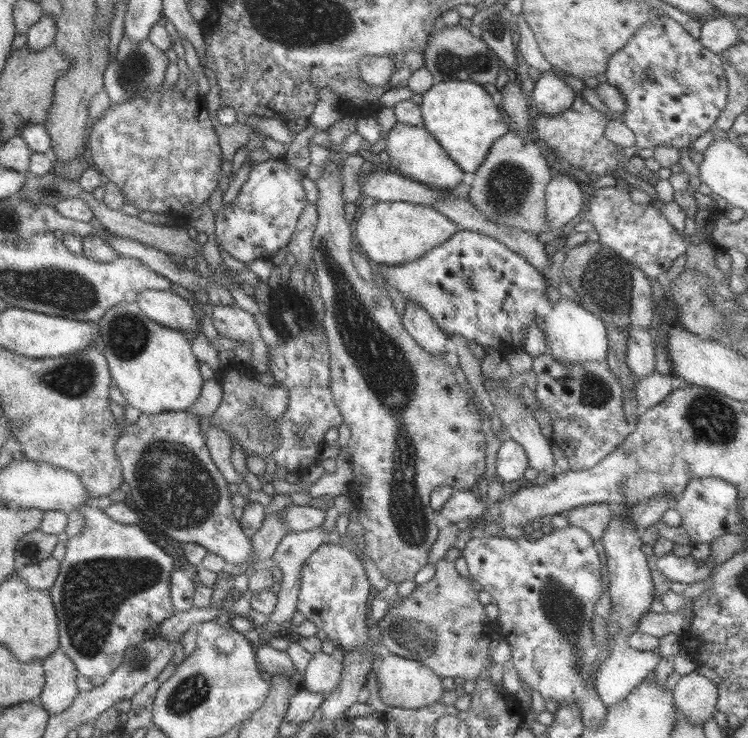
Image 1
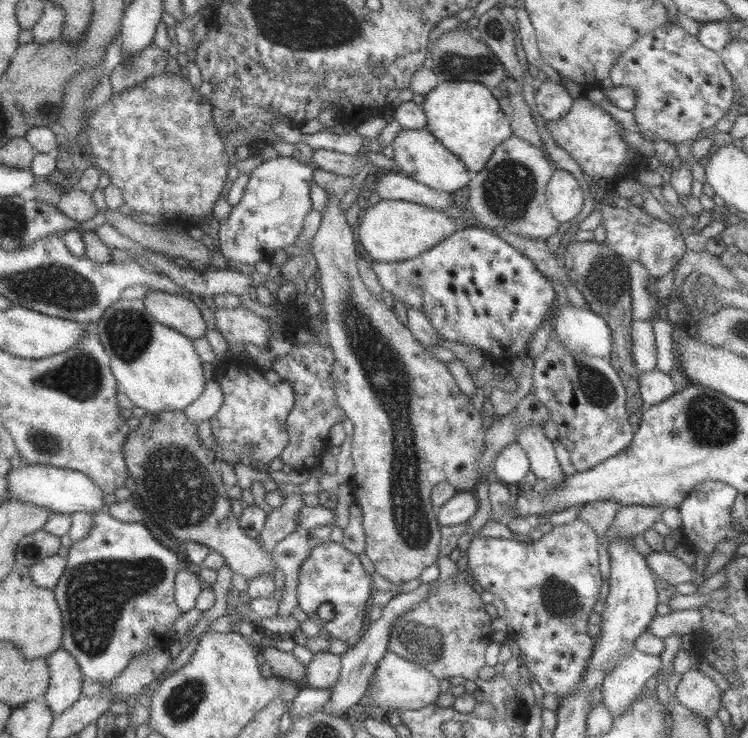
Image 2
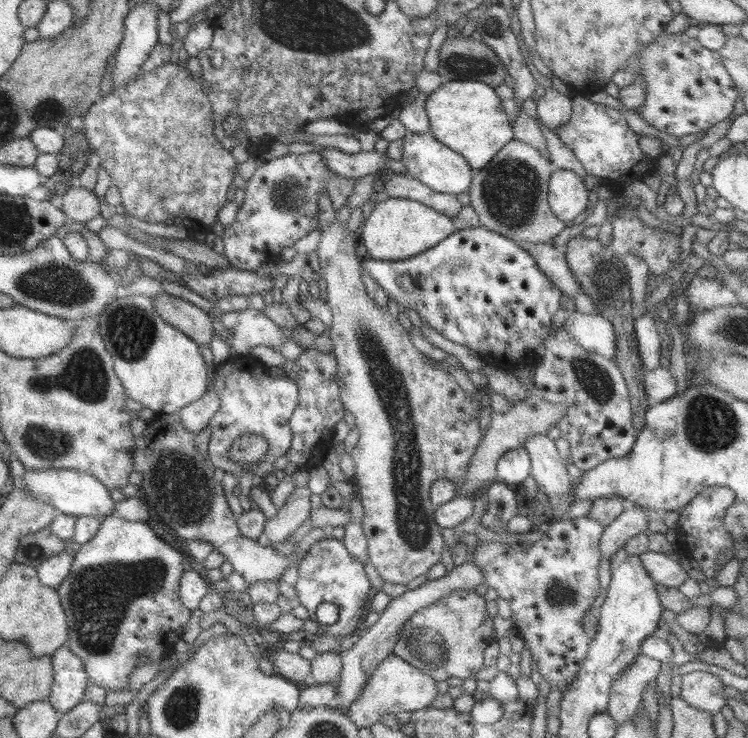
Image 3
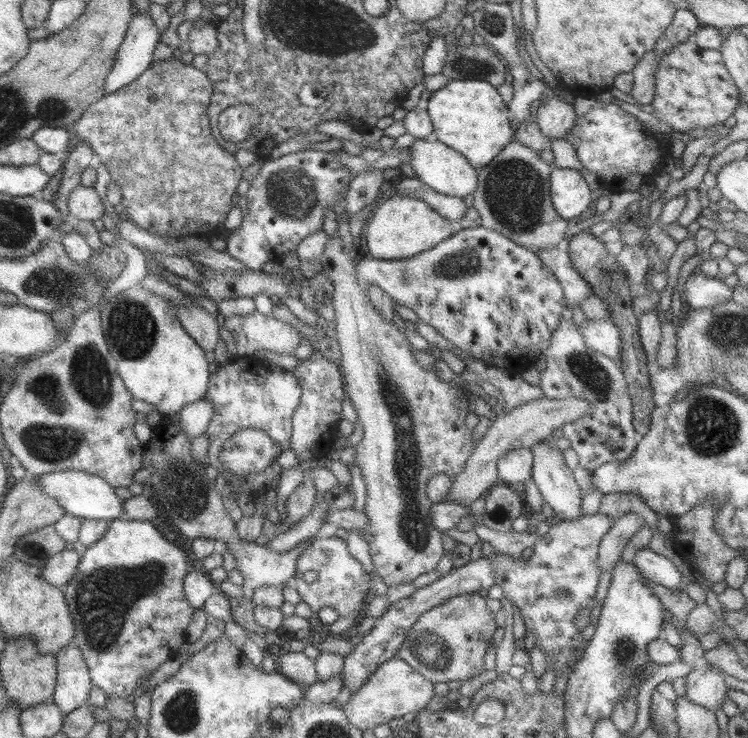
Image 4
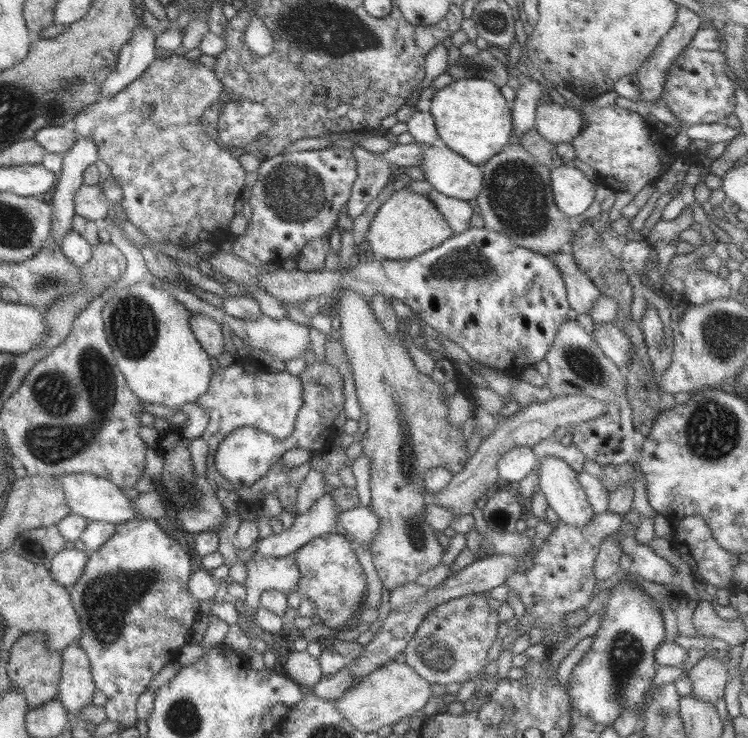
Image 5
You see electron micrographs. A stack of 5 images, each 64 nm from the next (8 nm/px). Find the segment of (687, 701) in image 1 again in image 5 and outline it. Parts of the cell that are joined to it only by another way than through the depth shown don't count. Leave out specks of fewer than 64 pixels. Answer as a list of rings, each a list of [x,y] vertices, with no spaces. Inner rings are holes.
[[[712,656],[699,659],[686,676],[691,682],[689,696],[713,706],[722,698],[729,677],[725,668],[717,660],[713,660]]]

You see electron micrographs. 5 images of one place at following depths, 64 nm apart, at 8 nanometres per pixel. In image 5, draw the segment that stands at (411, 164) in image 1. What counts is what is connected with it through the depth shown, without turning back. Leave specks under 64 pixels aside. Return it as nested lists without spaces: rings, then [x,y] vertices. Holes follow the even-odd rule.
[[[423,145],[417,168],[423,174],[423,181],[457,200],[475,199],[481,189],[481,170],[447,146]]]

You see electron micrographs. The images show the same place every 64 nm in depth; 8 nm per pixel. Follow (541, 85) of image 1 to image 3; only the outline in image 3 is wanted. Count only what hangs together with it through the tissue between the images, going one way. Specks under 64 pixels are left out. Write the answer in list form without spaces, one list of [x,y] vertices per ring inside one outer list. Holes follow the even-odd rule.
[[[545,90],[536,100],[536,115],[539,124],[555,132],[571,115],[571,95],[565,96],[557,90]]]

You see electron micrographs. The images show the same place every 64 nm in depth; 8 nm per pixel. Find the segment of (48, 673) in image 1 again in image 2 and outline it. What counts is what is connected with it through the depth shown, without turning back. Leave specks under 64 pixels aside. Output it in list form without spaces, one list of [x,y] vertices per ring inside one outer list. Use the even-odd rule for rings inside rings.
[[[59,648],[45,657],[49,682],[43,693],[44,704],[51,714],[58,715],[71,707],[81,693],[81,680],[77,662],[69,652]]]

